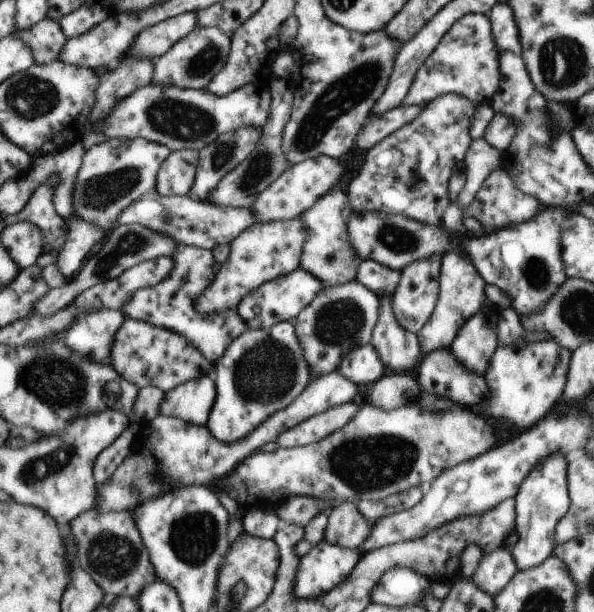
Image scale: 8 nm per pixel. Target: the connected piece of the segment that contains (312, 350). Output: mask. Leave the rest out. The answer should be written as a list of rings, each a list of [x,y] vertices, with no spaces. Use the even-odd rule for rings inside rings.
[[[356,280],[340,286],[323,288],[292,321],[296,326],[304,358],[314,376],[317,378],[336,371],[346,354],[370,343],[373,328],[380,320],[380,316],[380,296],[374,294],[374,291],[364,283]]]

